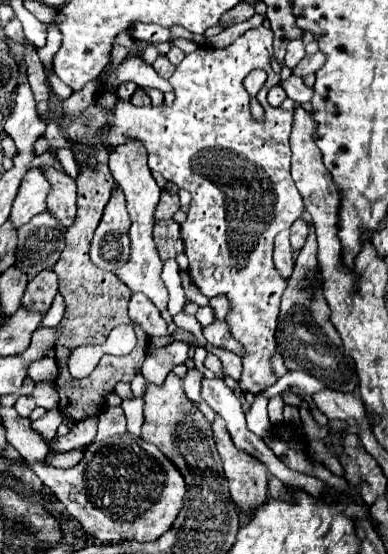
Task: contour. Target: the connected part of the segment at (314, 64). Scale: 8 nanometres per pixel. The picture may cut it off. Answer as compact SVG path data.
M317 52L317 54L313 54L313 56L305 56L305 58L301 60L301 64L297 64L297 68L293 70L293 74L303 78L303 76L307 76L307 74L317 72L323 64L325 64L325 54L323 54L323 52Z

